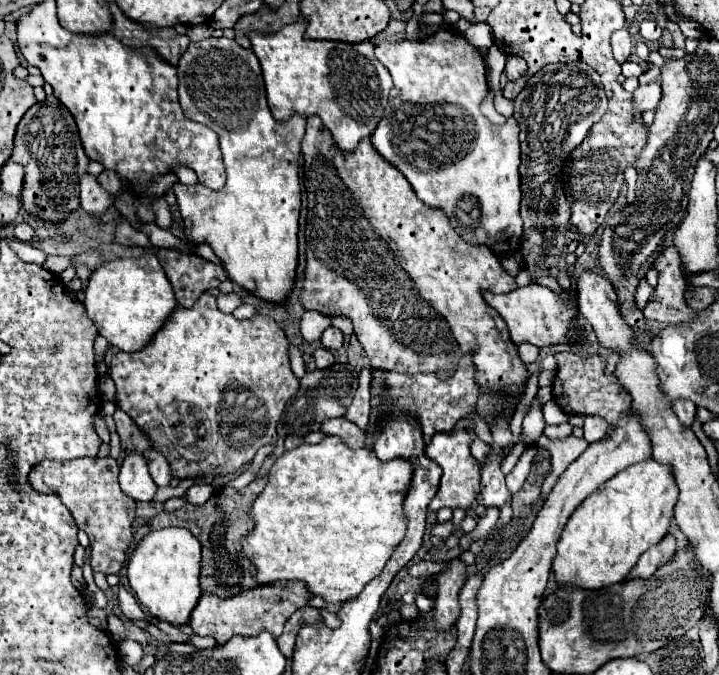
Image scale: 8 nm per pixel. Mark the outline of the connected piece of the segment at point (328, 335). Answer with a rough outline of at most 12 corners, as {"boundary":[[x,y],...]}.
{"boundary":[[330,326],[324,330],[320,342],[328,350],[342,346],[342,332]]}

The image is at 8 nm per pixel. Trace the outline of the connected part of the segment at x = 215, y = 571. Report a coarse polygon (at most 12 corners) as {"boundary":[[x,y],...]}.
{"boundary":[[266,474],[148,520],[202,544],[200,586],[218,598],[260,586],[240,548]]}

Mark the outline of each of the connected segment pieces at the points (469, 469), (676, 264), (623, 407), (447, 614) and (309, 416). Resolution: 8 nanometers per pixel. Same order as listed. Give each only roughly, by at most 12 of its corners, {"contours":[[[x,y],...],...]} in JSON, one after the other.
{"contours":[[[470,416],[438,432],[426,456],[444,470],[428,506],[468,510],[480,492]],[[664,248],[654,300],[644,318],[688,324],[700,312],[684,300],[687,285],[676,248]],[[556,354],[554,400],[566,414],[616,424],[630,394],[604,356]],[[454,558],[434,576],[436,628],[450,630],[460,616],[458,594],[466,564]],[[346,364],[308,372],[278,436],[318,432],[344,416],[358,374]]]}

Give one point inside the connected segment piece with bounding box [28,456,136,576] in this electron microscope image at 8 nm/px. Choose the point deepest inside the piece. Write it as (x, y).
(88, 487)

